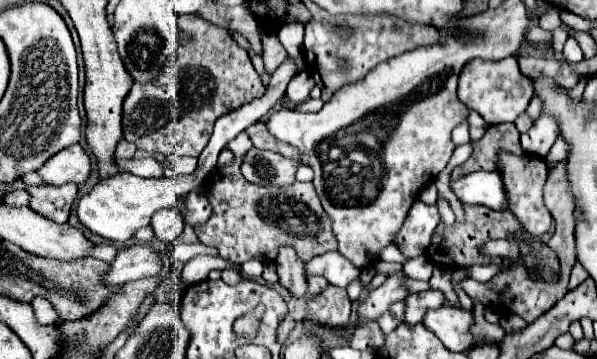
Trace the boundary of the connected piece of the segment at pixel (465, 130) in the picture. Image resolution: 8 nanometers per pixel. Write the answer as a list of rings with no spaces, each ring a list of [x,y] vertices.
[[[465,119],[461,124],[454,128],[451,139],[455,146],[459,146],[469,142],[470,135],[469,135],[469,125],[467,119]]]

